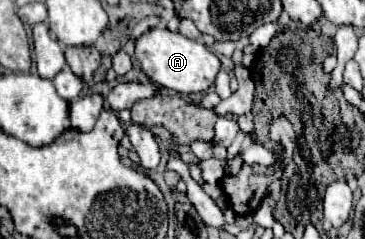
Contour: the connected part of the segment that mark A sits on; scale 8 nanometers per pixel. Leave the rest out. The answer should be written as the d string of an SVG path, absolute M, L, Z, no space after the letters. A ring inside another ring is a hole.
M151 28L143 36L137 38L137 48L135 56L141 64L141 70L149 80L155 84L179 92L179 94L201 94L207 92L215 84L215 76L221 70L219 58L201 42L183 38L179 32L171 30L161 30L161 28Z

